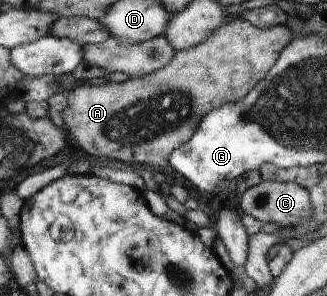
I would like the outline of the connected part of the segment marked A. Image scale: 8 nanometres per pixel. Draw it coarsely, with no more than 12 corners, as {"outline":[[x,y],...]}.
{"outline":[[238,17],[150,75],[79,84],[90,156],[162,168],[293,39]]}

